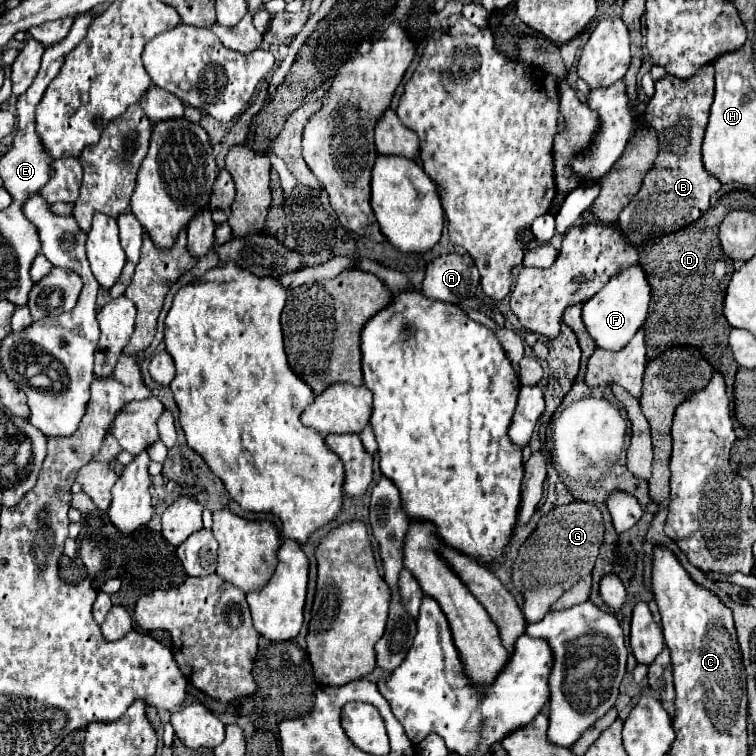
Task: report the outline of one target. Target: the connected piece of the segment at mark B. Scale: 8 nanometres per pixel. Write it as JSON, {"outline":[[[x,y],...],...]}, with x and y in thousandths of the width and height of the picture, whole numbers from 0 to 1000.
{"outline":[[[942,85],[923,93],[910,106],[881,101],[878,106],[868,108],[868,124],[854,138],[849,156],[857,169],[868,172],[873,198],[862,222],[849,238],[849,249],[817,288],[820,307],[839,325],[849,323],[857,315],[889,310],[915,296],[939,275],[942,257],[952,251],[952,241],[947,241],[947,235],[942,235],[931,225],[926,204],[942,135],[944,135]]]}

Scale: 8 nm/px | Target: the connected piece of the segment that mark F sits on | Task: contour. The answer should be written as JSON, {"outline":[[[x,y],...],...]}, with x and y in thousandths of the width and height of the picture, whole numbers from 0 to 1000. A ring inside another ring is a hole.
{"outline":[[[836,352],[836,357],[825,357],[815,368],[807,368],[807,373],[770,405],[770,426],[791,460],[817,466],[852,429],[857,415],[857,399],[860,378],[854,373],[854,362],[847,352]]]}

